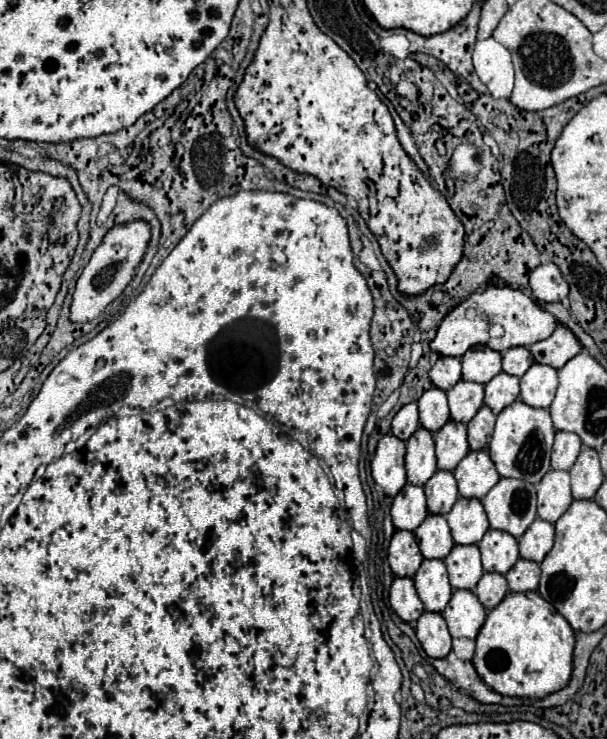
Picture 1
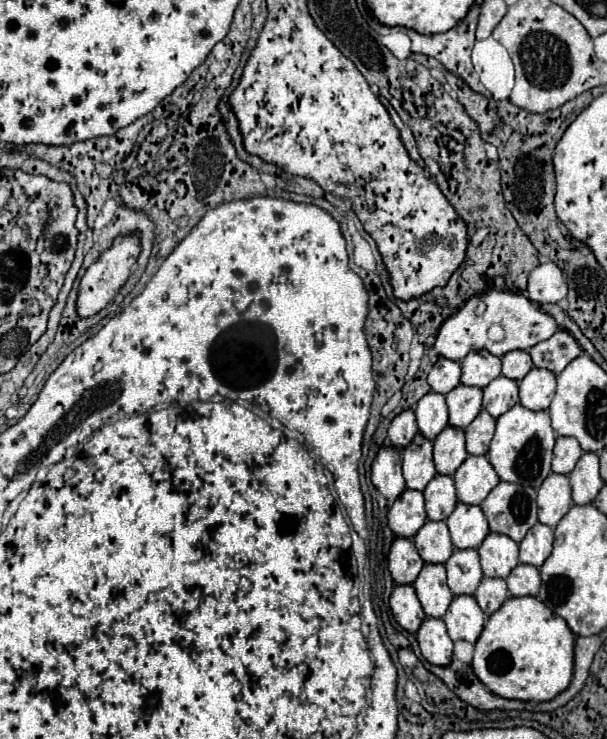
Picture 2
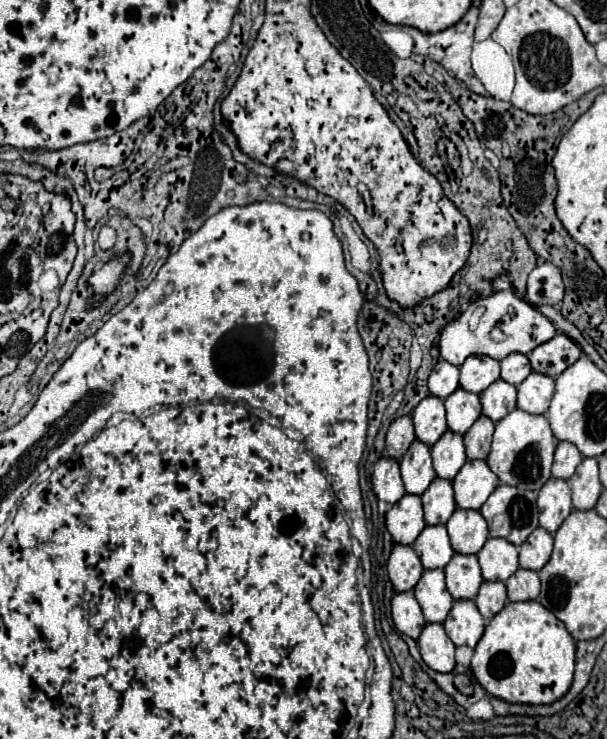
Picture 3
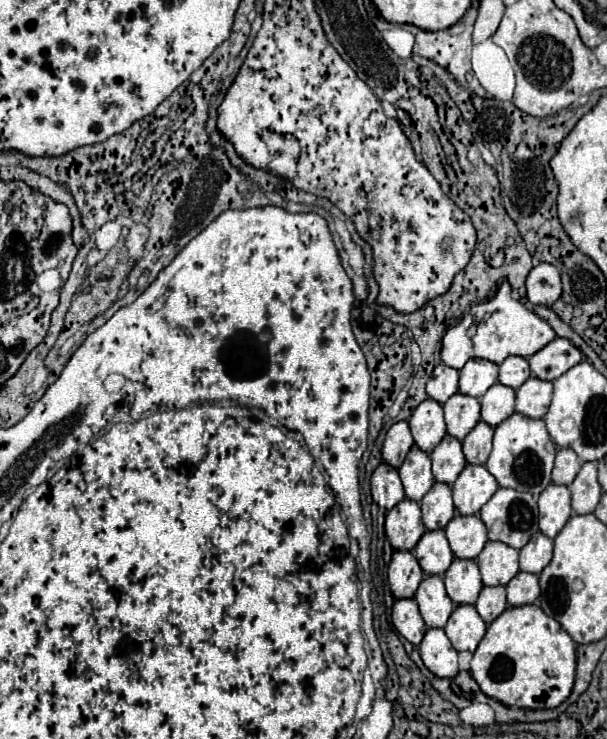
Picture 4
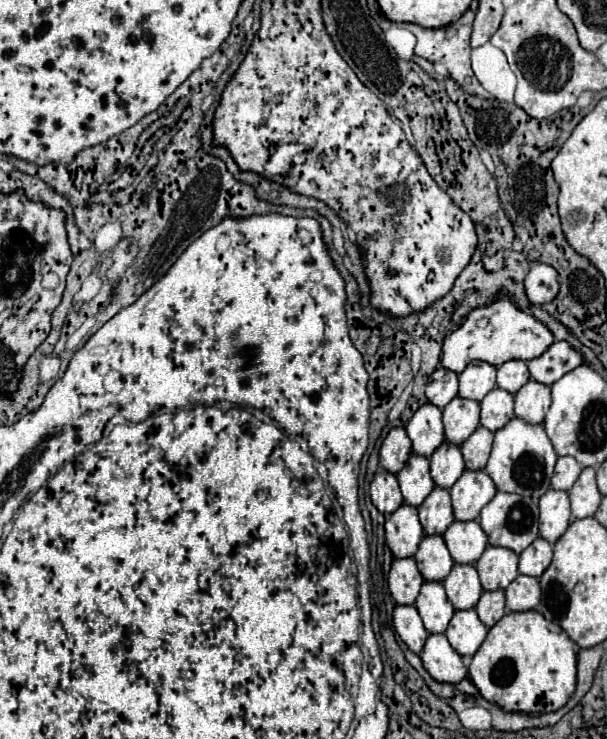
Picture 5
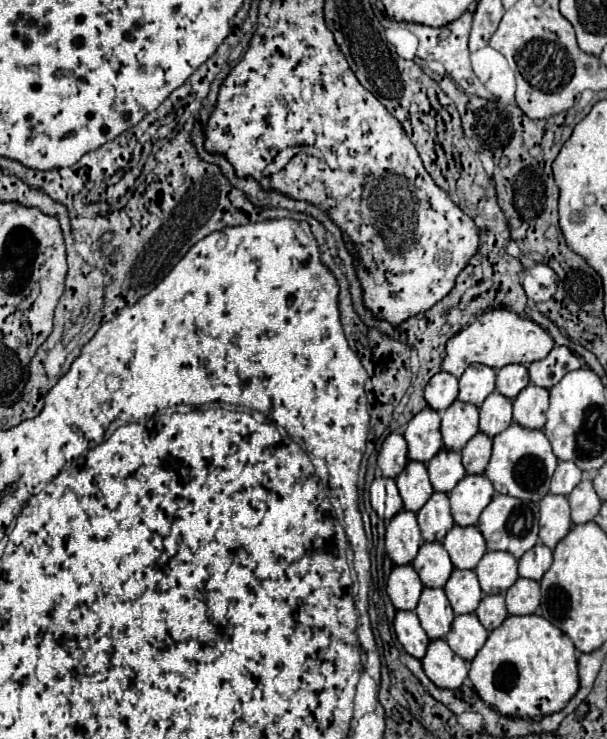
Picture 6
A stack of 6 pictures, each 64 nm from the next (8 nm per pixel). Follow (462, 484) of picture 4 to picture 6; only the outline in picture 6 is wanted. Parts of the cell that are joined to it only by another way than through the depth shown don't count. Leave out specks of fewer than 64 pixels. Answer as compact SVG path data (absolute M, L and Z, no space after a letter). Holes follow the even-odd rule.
M468 474L448 496L454 522L460 526L474 526L478 524L480 512L494 498L494 486L484 474Z

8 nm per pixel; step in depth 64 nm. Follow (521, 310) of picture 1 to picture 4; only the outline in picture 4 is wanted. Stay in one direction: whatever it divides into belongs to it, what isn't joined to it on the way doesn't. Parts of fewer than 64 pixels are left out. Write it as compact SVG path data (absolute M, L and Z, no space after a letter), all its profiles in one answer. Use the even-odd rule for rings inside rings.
M500 288L494 298L474 304L464 318L448 328L442 338L442 362L460 370L470 358L484 358L502 364L508 356L532 356L556 338L552 326L534 314L524 302L514 300L510 288Z

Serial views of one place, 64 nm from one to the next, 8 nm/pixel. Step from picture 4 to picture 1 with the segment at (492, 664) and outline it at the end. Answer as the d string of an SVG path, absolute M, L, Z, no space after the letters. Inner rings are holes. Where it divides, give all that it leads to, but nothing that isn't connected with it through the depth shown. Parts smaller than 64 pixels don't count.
M508 592L504 600L490 610L486 622L476 636L476 652L472 664L480 678L496 692L504 696L522 698L544 698L558 692L568 684L572 674L572 650L574 650L574 630L560 612L552 608L538 592Z

